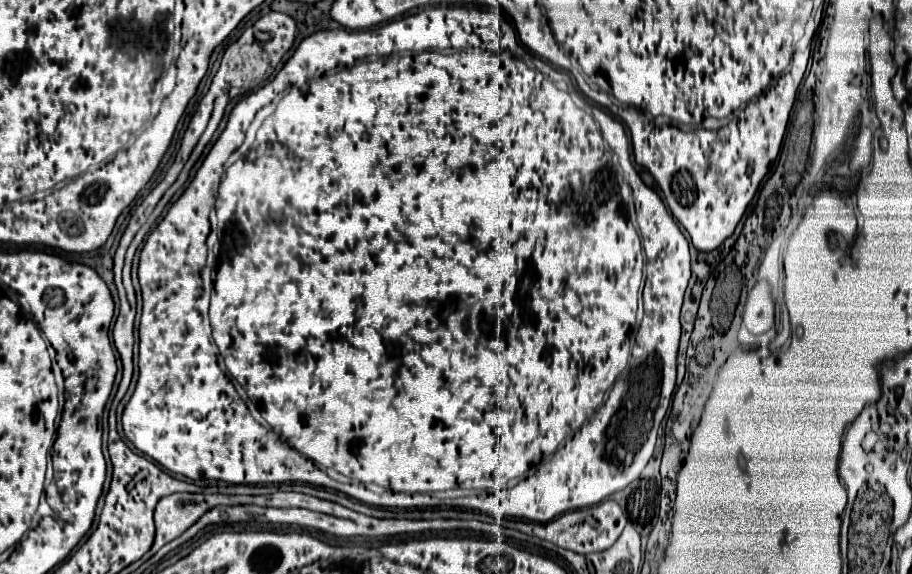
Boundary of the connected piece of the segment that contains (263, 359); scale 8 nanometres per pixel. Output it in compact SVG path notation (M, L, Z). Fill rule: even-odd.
M443 4L443 5L435 5L435 6L426 6L426 8L424 8L424 10L420 10L420 12L416 12L416 14L410 14L410 16L404 16L404 18L400 18L400 20L392 20L392 22L386 22L386 24L382 24L382 26L376 26L376 28L370 28L370 30L362 30L362 32L352 32L352 30L344 30L344 28L334 28L334 30L320 30L320 32L316 32L316 34L312 34L312 36L308 36L308 38L304 38L304 40L302 40L302 42L300 42L300 46L298 46L298 48L296 48L296 50L294 50L294 54L292 54L292 56L290 56L290 58L288 58L288 62L286 62L286 64L284 64L284 66L282 66L282 70L280 70L280 72L278 72L278 74L276 74L276 76L275 76L275 78L274 78L274 79L273 79L273 80L272 80L272 81L271 81L271 82L268 82L268 84L266 84L266 86L262 86L262 88L260 88L260 90L256 90L256 92L254 92L254 94L250 94L250 96L244 96L244 98L242 98L242 100L240 100L240 102L238 102L238 104L236 104L236 106L234 106L234 108L232 108L232 112L230 112L230 116L228 116L228 124L226 124L226 128L224 128L224 132L222 132L222 134L220 134L220 136L218 136L218 140L216 140L216 142L214 142L214 146L212 146L212 148L210 148L210 152L208 152L208 156L206 156L206 158L204 158L204 162L202 162L202 166L200 166L200 168L198 168L198 172L196 172L196 176L194 176L194 180L192 180L192 182L190 182L190 186L188 186L188 188L186 188L186 190L184 190L184 194L182 194L182 196L180 196L180 198L178 198L178 200L176 200L176 202L174 202L174 204L172 204L172 206L170 206L170 210L168 210L168 212L166 212L166 216L164 216L164 218L162 218L162 220L160 220L160 224L158 224L158 226L156 226L156 228L154 228L154 230L152 230L152 234L150 234L150 236L148 236L148 238L146 238L146 242L144 242L144 246L142 246L142 252L140 252L140 260L139 260L139 266L138 266L138 278L139 278L139 283L140 283L140 286L142 286L142 300L144 300L144 310L142 310L142 318L140 318L140 326L139 326L139 340L140 340L140 342L139 342L139 362L138 362L138 368L139 368L139 376L138 376L138 381L137 381L137 382L136 382L136 390L134 390L134 394L132 394L132 398L130 398L130 402L128 402L128 404L126 404L126 408L124 408L124 414L122 414L122 426L124 426L124 434L126 434L126 438L128 438L128 440L130 440L130 442L132 442L132 444L134 444L134 446L136 446L136 448L138 448L138 450L140 450L140 452L142 452L142 454L146 454L146 456L150 456L150 458L152 458L152 460L154 460L154 462L156 462L156 463L157 463L157 464L158 464L158 465L160 465L160 466L161 466L161 467L164 467L164 468L168 468L168 470L170 470L170 472L171 472L171 473L172 473L172 474L178 474L178 475L182 475L182 476L184 476L184 477L186 477L186 478L190 478L190 480L200 480L200 478L204 478L204 480L226 480L226 482L230 482L230 484L280 484L280 482L304 482L304 484L312 484L312 486L322 486L322 488L330 488L330 490L338 490L338 492L344 492L344 494L348 494L348 496L352 496L352 498L356 498L356 500L360 500L360 502L364 502L364 504L370 504L370 506L382 506L382 508L428 508L428 507L441 507L441 506L444 506L444 504L445 504L445 506L446 506L446 507L452 507L452 508L468 508L468 510L475 510L475 511L480 511L480 512L482 512L482 513L483 513L483 512L484 512L484 513L488 513L488 514L490 514L490 515L491 515L491 516L492 516L492 517L493 517L493 518L496 518L496 520L497 520L497 521L500 521L500 520L502 520L502 519L503 519L503 518L504 518L504 519L505 519L505 518L511 518L511 517L512 517L512 518L517 518L517 517L518 517L518 518L528 518L528 520L534 520L534 522L550 522L550 520L552 520L552 518L556 518L556 516L560 516L560 514L564 514L564 512L568 512L568 510L578 510L578 508L586 508L586 506L592 506L592 504L598 504L598 502L602 502L602 500L604 500L604 498L608 498L608 496L612 496L612 494L614 494L614 492L618 492L618 490L622 490L622 488L626 488L626 486L628 486L628 484L630 484L630 482L634 482L634 480L636 480L636 478L638 478L638 476L640 476L640 474L642 474L642 470L644 470L644 466L646 466L646 464L648 464L648 460L650 460L650 458L652 458L652 454L654 454L654 446L656 446L656 434L658 434L658 428L660 428L660 422L662 422L662 418L665 418L665 416L666 416L666 413L667 413L667 410L668 410L668 408L669 408L669 405L670 405L670 398L672 398L672 392L674 392L674 384L676 384L676 354L678 354L678 340L680 340L680 306L682 306L682 296L684 296L684 290L686 290L686 286L688 286L688 280L690 280L690 254L688 254L688 240L686 240L686 238L684 238L684 234L682 234L682 232L680 232L680 228L678 228L678 224L676 224L676 220L674 220L674 216L672 216L672 214L671 214L671 213L670 213L670 212L669 212L669 210L668 210L668 209L667 209L667 207L666 207L666 206L665 206L665 204L662 204L662 200L660 200L660 196L658 196L658 194L656 194L656 192L654 192L654 190L650 190L650 188L648 188L648 186L644 186L644 184L642 184L642 180L640 180L640 178L638 178L638 174L636 174L636 170L634 170L634 166L632 166L632 162L630 162L630 157L631 157L631 153L630 153L630 151L631 151L631 150L630 150L630 149L631 149L631 148L630 148L630 143L631 143L631 142L630 142L630 138L629 138L629 136L627 136L627 131L626 131L626 128L625 128L625 125L624 125L624 124L623 124L623 123L622 123L622 122L620 122L620 120L617 120L617 118L616 118L616 117L614 117L614 116L610 116L610 114L606 114L606 112L605 112L605 111L604 111L604 109L603 109L603 108L600 108L600 107L598 107L598 106L596 106L596 105L594 105L594 104L592 104L592 103L591 103L591 102L589 102L589 101L588 101L588 100L587 100L587 99L586 99L586 98L585 98L585 97L583 97L583 95L582 95L582 94L581 94L581 93L580 93L580 92L579 92L579 91L578 91L578 90L577 90L577 88L576 88L576 87L575 87L575 85L574 85L574 84L573 84L573 82L572 82L572 80L571 80L571 78L570 78L570 76L569 76L569 75L568 75L568 74L567 74L567 73L565 73L565 72L561 72L561 71L559 71L559 70L557 70L557 69L555 69L555 68L553 68L553 67L552 67L552 66L551 66L551 65L550 65L550 64L549 64L549 63L547 63L547 62L542 62L542 60L540 60L540 58L538 58L538 56L534 56L534 54L530 54L530 52L528 52L528 50L524 50L524 48L522 48L522 46L520 46L520 42L518 42L518 38L516 38L516 32L514 32L514 28L512 28L512 24L510 24L510 22L508 22L508 20L506 20L506 18L504 18L504 16L502 16L502 14L500 14L500 12L496 12L496 10L478 10L478 8L476 8L476 7L474 7L474 6L471 6L471 5L455 5L455 6L454 6L454 5L444 5L444 4ZM314 92L318 92L318 100L312 100L312 98L310 98L310 96L312 96L312 94L314 94ZM279 94L282 94L282 100L280 100L280 102L278 102L278 104L271 104L271 103L273 103L273 101L274 101L274 99L275 99L275 98L276 98L276 97L277 97L277 96L278 96L278 95L279 95ZM237 150L238 150L238 154L234 154L234 158L235 158L235 160L236 160L236 156L237 156L237 162L234 162L234 164L232 164L232 166L230 166L230 168L228 168L228 170L226 170L226 178L224 178L224 180L222 180L222 181L221 181L221 179L222 179L222 177L223 177L223 174L224 174L224 164L225 164L225 163L226 163L226 161L227 161L227 160L228 160L228 159L229 159L229 157L230 157L230 156L231 156L231 155L232 155L232 154L233 154L233 153L234 153L234 152L235 152L235 151L237 151ZM614 168L619 168L619 170L620 170L620 171L622 171L622 173L623 173L623 176L624 176L624 180L625 180L625 181L626 181L626 182L627 182L627 183L628 183L628 184L629 184L629 186L630 186L630 188L632 188L632 196L633 196L633 199L634 199L634 204L635 204L635 208L636 208L636 213L637 213L637 214L636 214L636 216L634 216L634 214L632 214L632 208L630 208L630 206L626 206L626 204L624 204L624 200L622 200L622 194L620 194L620 184L618 184L618 176L616 176L616 172L614 172ZM215 202L216 202L216 216L218 216L218 228L220 228L220 254L218 254L218 258L216 258L216 260L218 260L218 262L216 262L216 268L214 268L214 272L212 272L212 282L214 282L214 290L212 290L212 298L210 298L210 319L209 319L209 314L208 314L208 310L209 310L209 305L208 305L208 307L207 307L207 306L206 306L206 307L205 307L205 306L204 306L204 305L203 305L203 303L202 303L202 300L204 300L204 299L207 299L207 297L205 297L205 294L204 294L204 293L203 293L203 296L202 296L202 292L204 292L204 290L202 290L202 278L200 278L200 272L202 272L202 268L204 268L204 266L206 266L206 238L208 238L208 234L210 234L210 220L208 220L208 214L210 214L210 210L212 210L212 209L214 209L214 208L215 208ZM645 263L646 263L646 284L644 284L644 292L642 292L642 296L644 296L644 318L642 318L642 322L640 322L640 324L639 324L639 326L638 326L638 328L637 328L637 329L636 329L636 330L635 330L635 328L636 328L636 313L637 313L637 308L638 308L638 300L639 300L639 296L640 296L640 286L641 286L641 282L642 282L642 280L643 280L643 274L644 274L644 267L645 267ZM212 338L214 338L214 340L218 340L218 348L220 348L220 352L222 352L222 358L224 358L224 362L226 362L226 368L228 368L228 372L230 372L230 374L232 374L232 376L234 376L234 378L236 378L236 380L238 380L238 382L240 382L240 386L242 386L242 388L246 388L246 394L248 394L248 398L250 398L250 400L252 400L252 402L256 402L256 408L258 408L258 410L260 410L260 412L262 412L262 416L264 416L264 420L266 420L266 422L268 422L268 426L270 426L270 428L266 428L266 426L262 426L262 424L258 424L258 422L256 422L256 420L254 420L254 416L252 416L252 414L250 414L250 410L248 410L248 406L246 406L246 402L244 402L244 400L240 400L240 396L238 396L238 392L236 392L236 390L234 390L234 384L232 384L232 382L228 382L228 376L226 376L226 374L224 374L224 372L220 372L220 370L218 370L218 362L217 362L217 357L218 357L218 355L217 355L217 353L216 353L216 348L214 348L214 346L216 346L216 344L214 344L214 340L212 340ZM608 366L616 366L616 372L608 372Z

